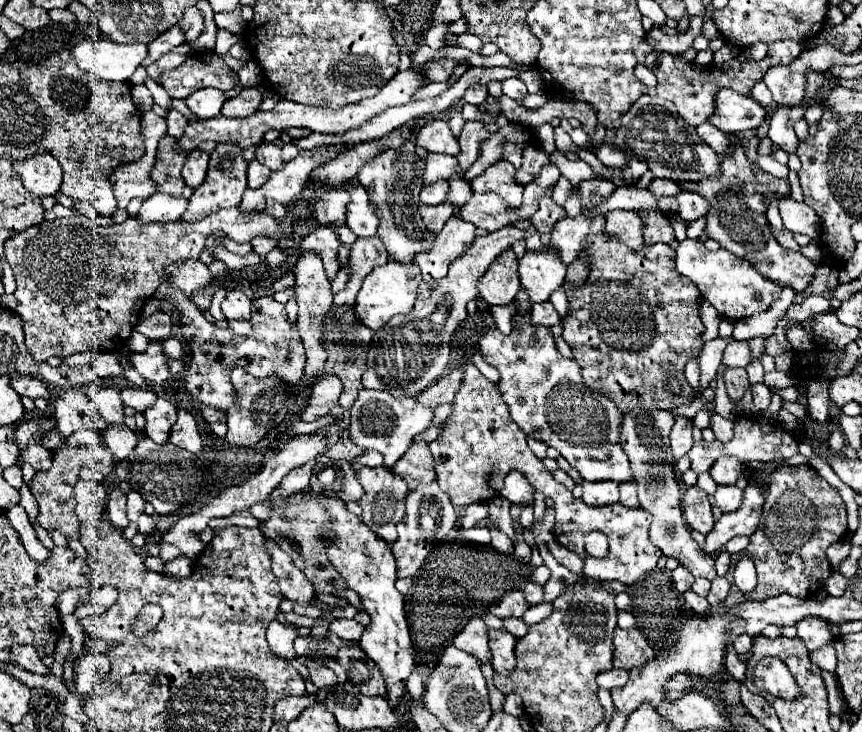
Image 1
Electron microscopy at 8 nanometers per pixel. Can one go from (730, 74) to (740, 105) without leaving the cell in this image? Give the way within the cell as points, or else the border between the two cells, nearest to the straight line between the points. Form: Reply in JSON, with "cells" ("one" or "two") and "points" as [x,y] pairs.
{"cells":"two","points":[[707,121],[707,117],[710,117],[711,113],[714,113],[715,93],[718,93],[720,88],[731,88],[736,92],[745,95],[750,95]]}

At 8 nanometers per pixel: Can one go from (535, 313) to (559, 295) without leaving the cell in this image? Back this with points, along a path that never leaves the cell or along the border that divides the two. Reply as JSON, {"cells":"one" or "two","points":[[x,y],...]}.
{"cells":"two","points":[[549,301],[554,305],[555,311],[560,315],[562,322]]}

